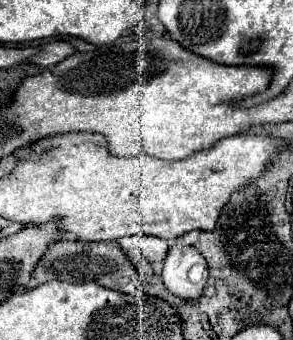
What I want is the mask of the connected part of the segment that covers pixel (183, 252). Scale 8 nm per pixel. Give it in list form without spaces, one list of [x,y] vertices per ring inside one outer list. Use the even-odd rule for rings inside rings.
[[[177,237],[167,251],[161,275],[171,293],[197,301],[207,281],[207,263],[197,247],[183,245],[183,239]]]

